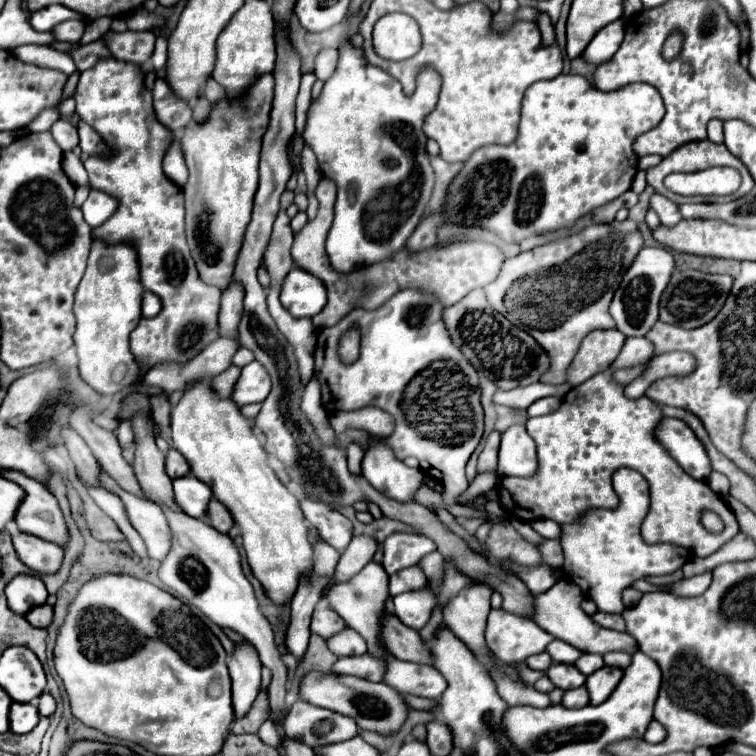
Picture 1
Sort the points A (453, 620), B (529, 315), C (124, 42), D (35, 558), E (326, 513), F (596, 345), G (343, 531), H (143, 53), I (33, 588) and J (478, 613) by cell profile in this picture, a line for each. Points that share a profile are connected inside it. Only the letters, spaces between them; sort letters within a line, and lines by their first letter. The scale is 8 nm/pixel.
A J
B
C H
D
E G
F
I

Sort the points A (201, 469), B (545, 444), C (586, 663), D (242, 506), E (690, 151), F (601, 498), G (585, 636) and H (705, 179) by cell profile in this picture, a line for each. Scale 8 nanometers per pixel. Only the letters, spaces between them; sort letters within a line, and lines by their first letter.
A D
B F
C
E
G
H

